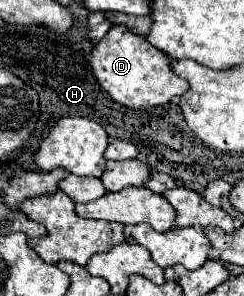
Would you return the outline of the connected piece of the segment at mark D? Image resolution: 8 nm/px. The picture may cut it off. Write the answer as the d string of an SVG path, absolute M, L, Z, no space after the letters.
M111 27L107 37L103 37L91 53L91 69L99 85L109 93L109 97L125 107L147 109L153 105L167 105L173 97L187 93L189 83L179 79L171 71L169 55L163 55L157 47L151 47L145 37L131 35L127 27Z

